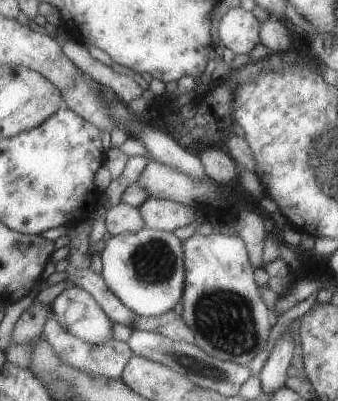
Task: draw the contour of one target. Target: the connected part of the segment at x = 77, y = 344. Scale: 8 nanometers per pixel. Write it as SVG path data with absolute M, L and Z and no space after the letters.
M50 312L47 321L43 326L43 339L54 348L59 361L70 368L87 372L87 375L96 378L105 378L106 380L116 380L122 378L124 369L129 360L135 355L130 347L124 341L116 341L109 338L105 343L92 344L83 341L81 338L69 333L66 328L62 327L54 313Z

